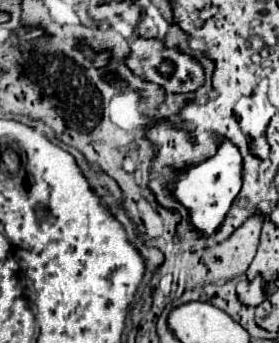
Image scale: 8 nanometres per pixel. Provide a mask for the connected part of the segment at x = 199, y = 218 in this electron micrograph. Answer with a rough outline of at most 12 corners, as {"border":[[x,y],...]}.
{"border":[[228,139],[216,157],[178,175],[174,195],[212,235],[242,187]]}

